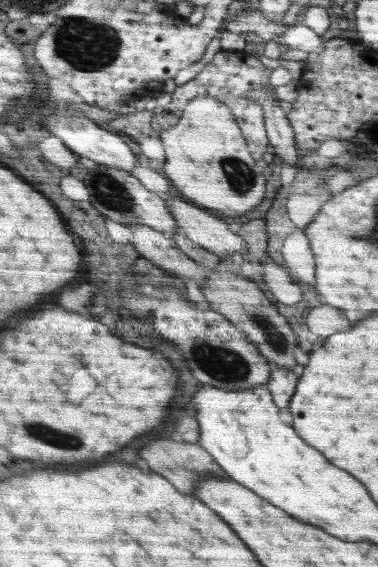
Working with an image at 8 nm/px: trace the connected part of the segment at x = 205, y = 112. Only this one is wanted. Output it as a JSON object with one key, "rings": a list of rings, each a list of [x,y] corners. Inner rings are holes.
{"rings":[[[194,98],[176,125],[160,133],[166,153],[162,174],[190,203],[230,217],[248,214],[264,199],[264,177],[256,169],[237,120],[222,100]]]}

